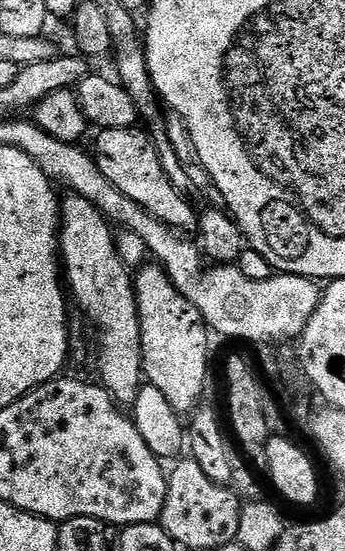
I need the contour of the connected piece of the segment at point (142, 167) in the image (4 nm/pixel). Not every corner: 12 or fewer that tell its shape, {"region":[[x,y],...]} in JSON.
{"region":[[102,129],[92,156],[104,177],[182,233],[200,223],[176,193],[153,139]]}

